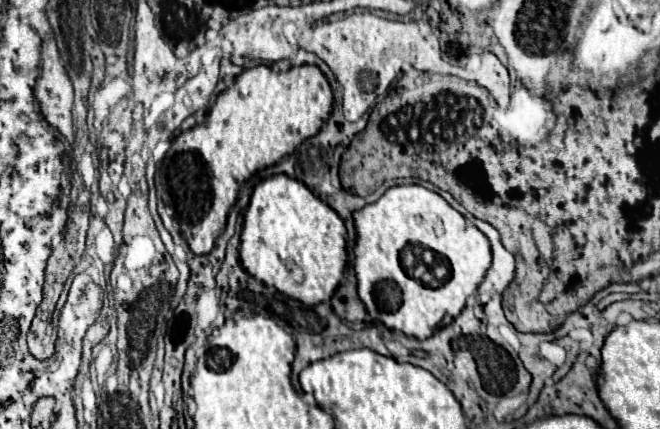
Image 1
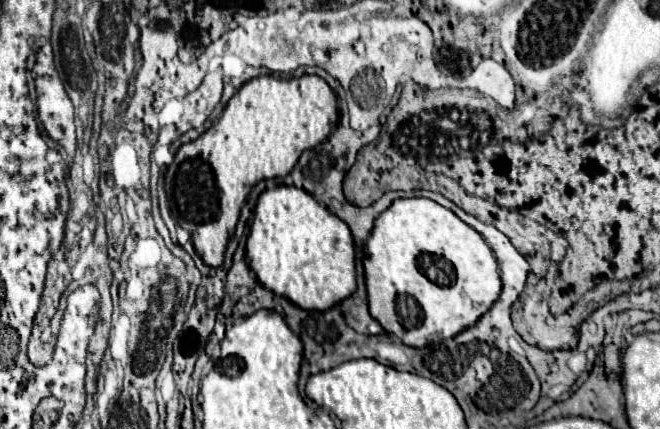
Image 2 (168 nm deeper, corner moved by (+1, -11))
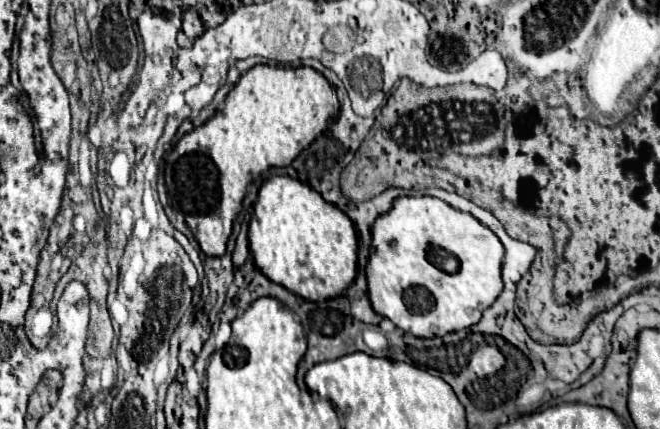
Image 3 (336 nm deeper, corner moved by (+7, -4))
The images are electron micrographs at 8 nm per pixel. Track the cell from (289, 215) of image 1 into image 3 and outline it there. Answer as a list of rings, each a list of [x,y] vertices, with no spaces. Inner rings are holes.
[[[289,175],[273,177],[259,189],[255,213],[249,225],[249,247],[263,275],[293,291],[295,295],[315,303],[343,295],[343,291],[347,291],[355,279],[357,231],[353,221],[339,207],[327,203],[315,189]]]

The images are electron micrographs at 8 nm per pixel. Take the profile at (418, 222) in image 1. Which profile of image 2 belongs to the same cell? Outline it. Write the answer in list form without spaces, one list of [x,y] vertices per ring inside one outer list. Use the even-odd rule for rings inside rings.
[[[399,198],[375,218],[365,246],[363,268],[371,316],[385,332],[395,334],[403,344],[413,348],[457,336],[461,330],[475,324],[501,292],[497,258],[483,236],[459,220],[451,210],[429,198]]]

